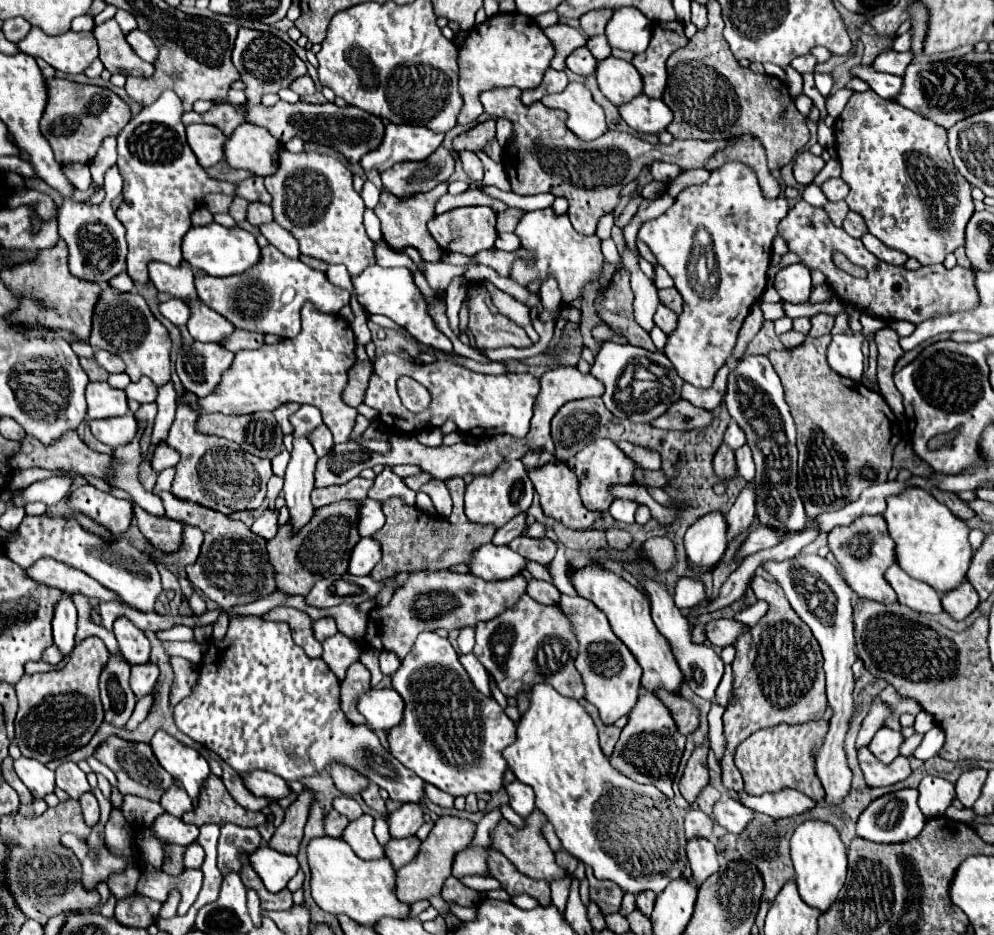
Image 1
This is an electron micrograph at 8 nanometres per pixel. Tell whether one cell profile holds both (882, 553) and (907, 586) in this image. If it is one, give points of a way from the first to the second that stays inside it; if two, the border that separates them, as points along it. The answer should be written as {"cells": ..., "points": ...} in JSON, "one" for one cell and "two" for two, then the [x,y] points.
{"cells":"two","points":[[896,564],[891,565],[887,569],[886,578],[895,590],[898,602]]}

